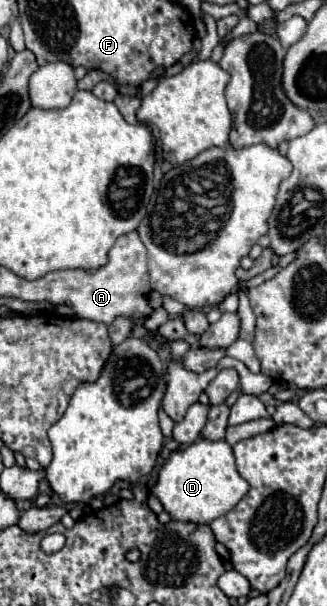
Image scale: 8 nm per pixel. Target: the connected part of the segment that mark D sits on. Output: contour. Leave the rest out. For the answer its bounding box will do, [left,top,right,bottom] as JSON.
[152,438,250,524]

